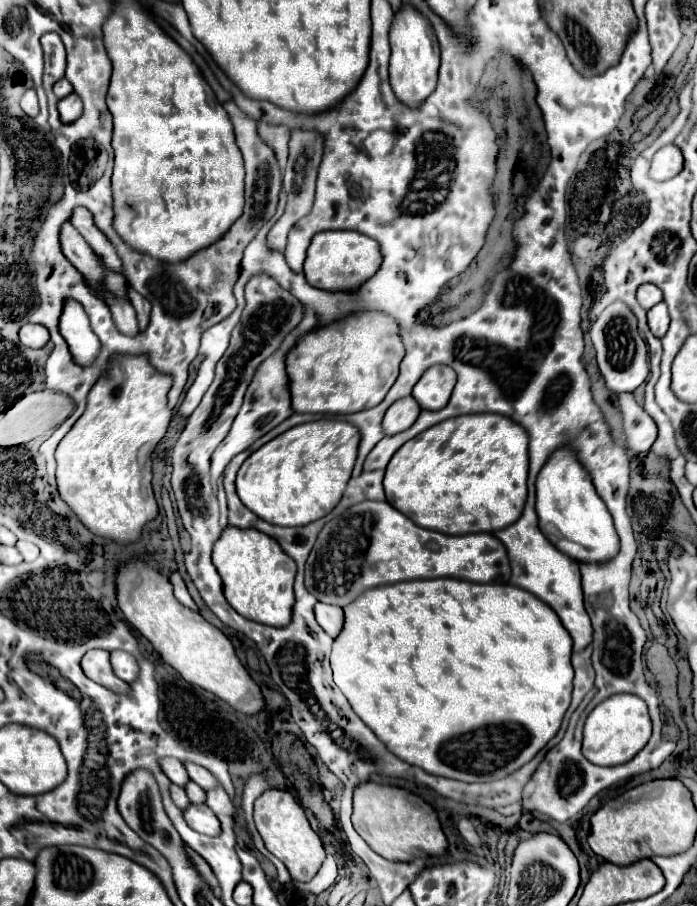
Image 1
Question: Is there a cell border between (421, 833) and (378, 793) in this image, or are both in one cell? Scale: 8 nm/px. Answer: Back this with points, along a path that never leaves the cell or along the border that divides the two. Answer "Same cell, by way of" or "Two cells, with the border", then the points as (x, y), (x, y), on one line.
Same cell, by way of (401, 811)

